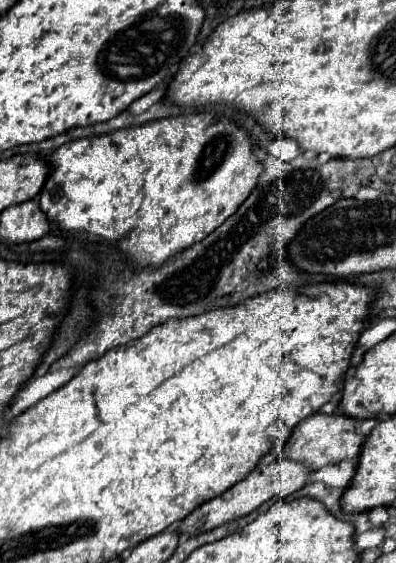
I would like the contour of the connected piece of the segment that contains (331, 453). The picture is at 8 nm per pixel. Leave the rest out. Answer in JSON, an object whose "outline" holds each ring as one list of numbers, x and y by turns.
{"outline":[[332,413,332,415,310,415,308,419,300,421,298,427,292,431,292,435,288,437,286,445,288,447,280,447,280,455,302,463,314,471,326,467,326,465,336,465,342,461,350,461,354,457,358,457,360,453,360,445,364,441,362,435,354,433,354,419,348,419,346,415,340,413]]}

